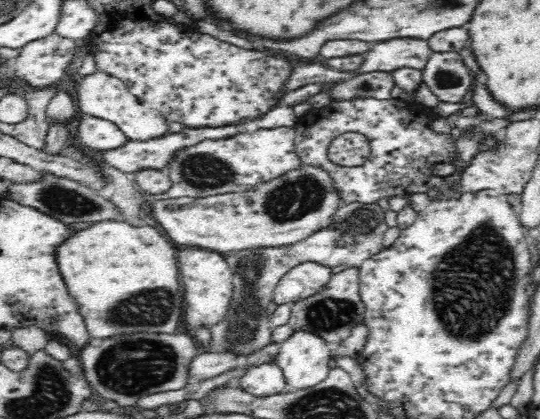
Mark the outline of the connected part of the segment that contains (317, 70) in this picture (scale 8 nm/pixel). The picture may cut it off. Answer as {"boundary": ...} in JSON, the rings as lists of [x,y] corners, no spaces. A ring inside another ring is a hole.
{"boundary":[[[319,63],[309,64],[309,65],[299,65],[294,68],[288,84],[286,84],[286,90],[284,94],[290,89],[295,89],[296,87],[304,86],[310,83],[324,83],[326,85],[335,83],[336,81],[348,80],[353,77],[352,72],[338,71],[330,67],[324,67]]]}

